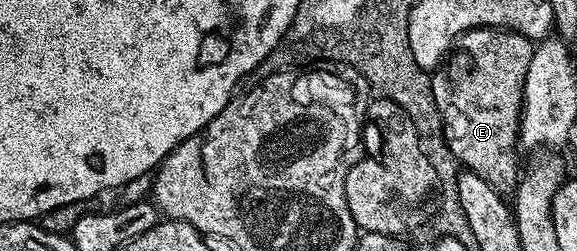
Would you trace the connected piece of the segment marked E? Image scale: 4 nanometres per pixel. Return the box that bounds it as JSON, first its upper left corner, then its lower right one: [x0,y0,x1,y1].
[437,26,534,192]

